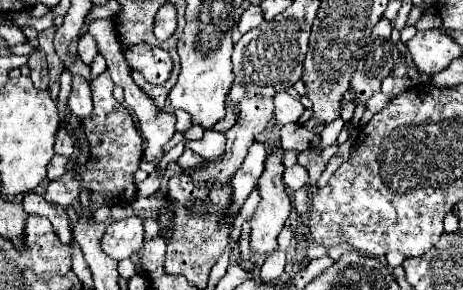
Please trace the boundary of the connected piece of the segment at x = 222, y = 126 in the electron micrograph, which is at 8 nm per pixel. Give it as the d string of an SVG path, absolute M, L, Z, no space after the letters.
M232 105L227 106L225 117L219 120L214 126L213 129L219 132L226 132L229 130L237 120L235 109Z

